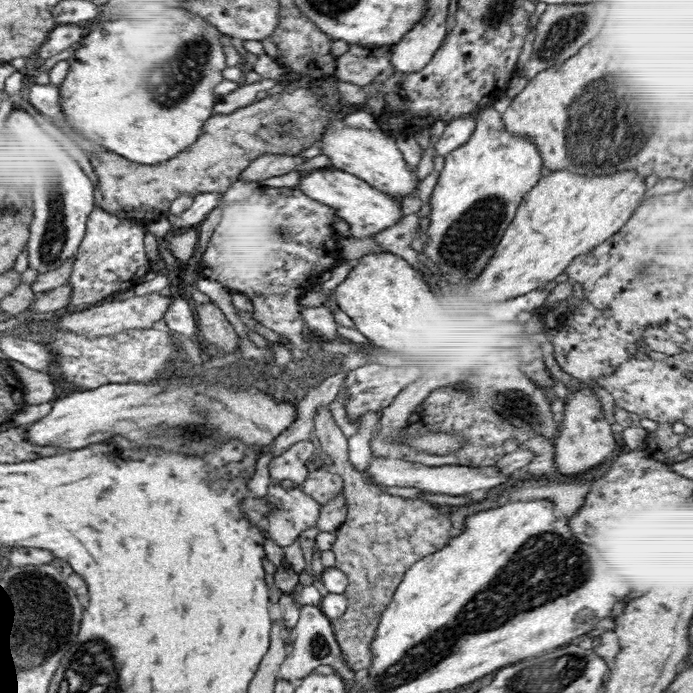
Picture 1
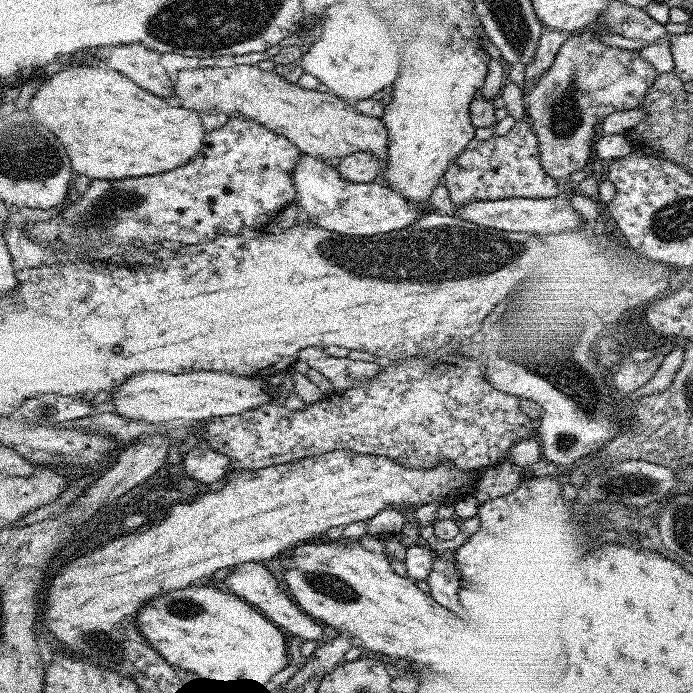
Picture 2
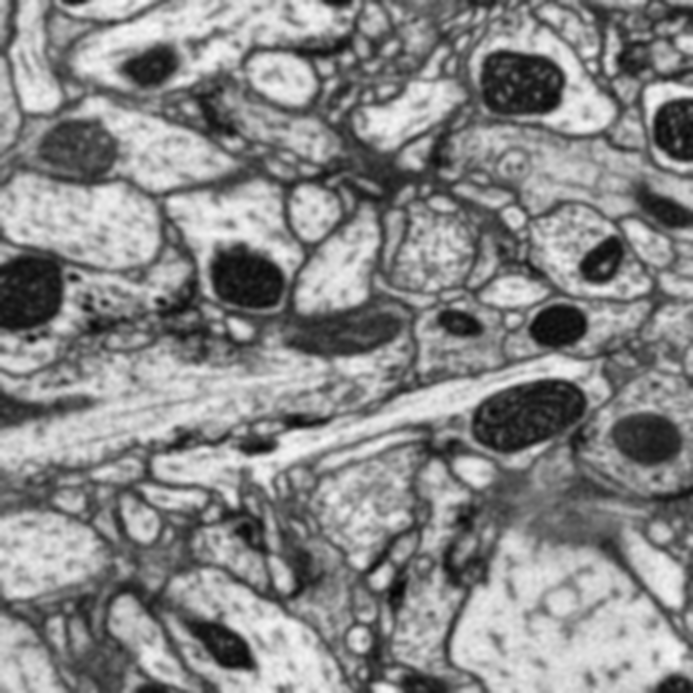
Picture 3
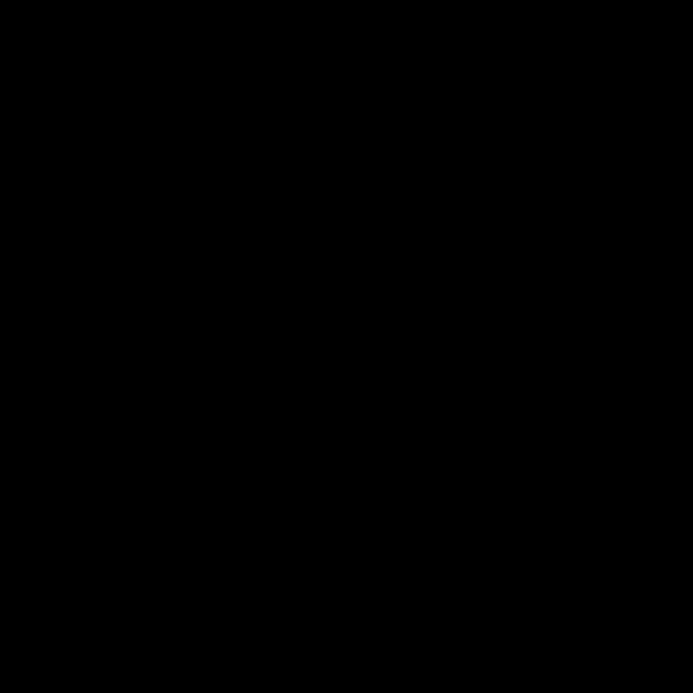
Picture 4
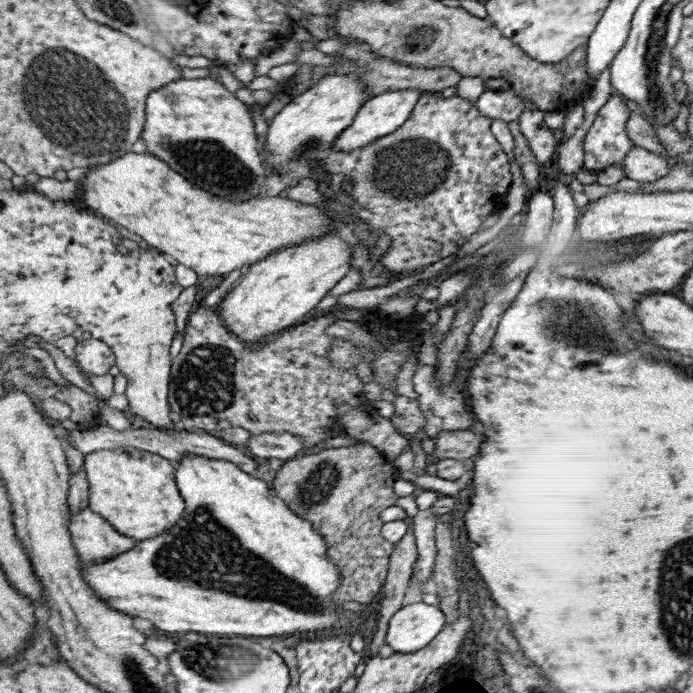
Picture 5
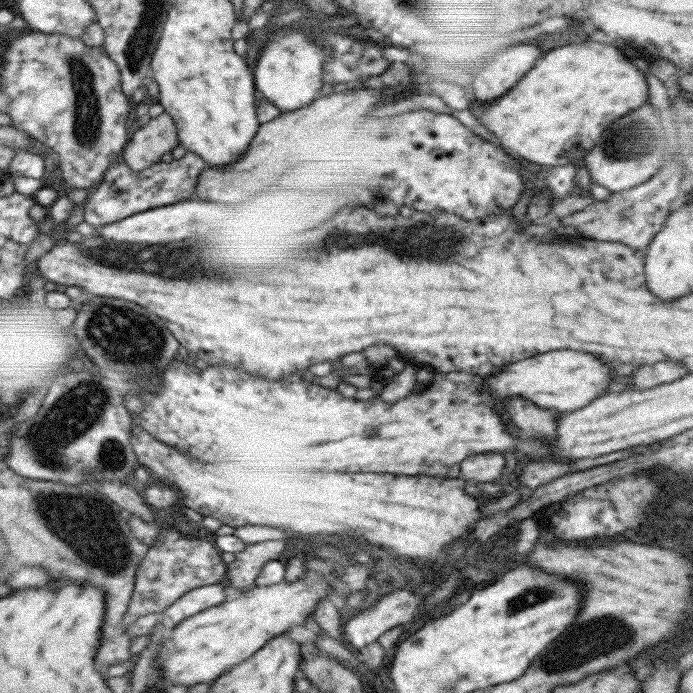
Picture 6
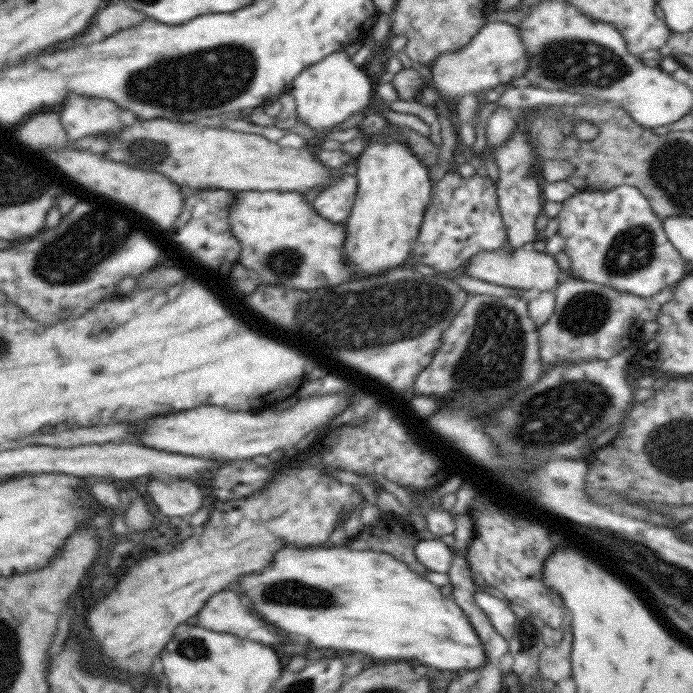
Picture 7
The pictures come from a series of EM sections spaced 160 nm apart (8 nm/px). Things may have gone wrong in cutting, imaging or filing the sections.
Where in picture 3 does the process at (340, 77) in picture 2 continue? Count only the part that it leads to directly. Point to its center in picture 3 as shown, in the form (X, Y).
(287, 80)

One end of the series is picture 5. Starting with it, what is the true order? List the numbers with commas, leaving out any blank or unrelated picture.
5, 1, 3, 7, 2, 6

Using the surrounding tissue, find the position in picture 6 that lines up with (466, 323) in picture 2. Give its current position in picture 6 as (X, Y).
(200, 341)

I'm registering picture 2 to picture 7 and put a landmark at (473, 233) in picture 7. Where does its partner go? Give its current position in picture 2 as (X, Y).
(508, 184)

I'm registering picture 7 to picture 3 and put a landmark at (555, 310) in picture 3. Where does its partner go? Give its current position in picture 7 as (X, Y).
(583, 295)

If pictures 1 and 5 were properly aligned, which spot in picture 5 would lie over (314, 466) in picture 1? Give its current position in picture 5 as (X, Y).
(416, 405)

